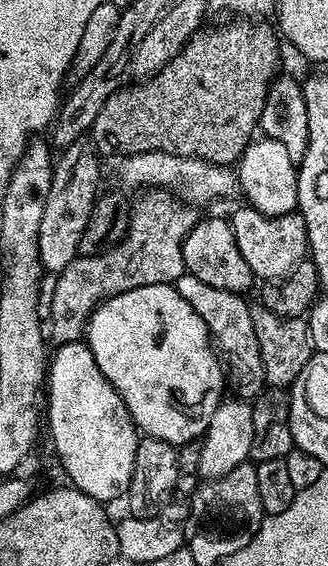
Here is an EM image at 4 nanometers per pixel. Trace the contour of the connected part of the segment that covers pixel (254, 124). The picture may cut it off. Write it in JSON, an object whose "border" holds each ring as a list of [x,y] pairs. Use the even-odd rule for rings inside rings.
{"border":[[[238,18],[235,21],[235,24],[226,24],[223,28],[208,29],[209,27],[207,27],[205,30],[199,30],[186,43],[182,53],[176,58],[172,58],[172,62],[168,62],[168,66],[161,68],[156,75],[143,79],[141,82],[134,82],[138,84],[132,85],[131,88],[123,86],[114,92],[112,98],[108,98],[104,102],[104,106],[100,106],[100,114],[96,114],[96,122],[90,127],[88,136],[89,139],[94,139],[93,151],[102,158],[105,156],[125,158],[141,152],[163,152],[173,156],[191,156],[194,160],[206,160],[209,164],[237,165],[238,159],[244,154],[252,137],[259,131],[262,111],[264,110],[264,98],[268,94],[270,83],[274,81],[275,76],[279,75],[278,40],[280,44],[280,36],[271,25],[270,29],[266,22],[255,22],[250,18]]]}

